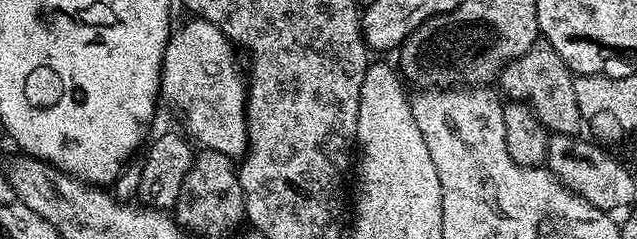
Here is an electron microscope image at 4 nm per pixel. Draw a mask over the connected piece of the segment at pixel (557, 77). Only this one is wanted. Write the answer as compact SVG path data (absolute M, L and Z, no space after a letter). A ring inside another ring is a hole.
M541 40L532 46L521 58L507 63L499 75L500 93L514 102L525 102L535 112L545 129L553 134L578 133L582 129L579 104L575 101L574 73L568 64L551 48L549 43Z

